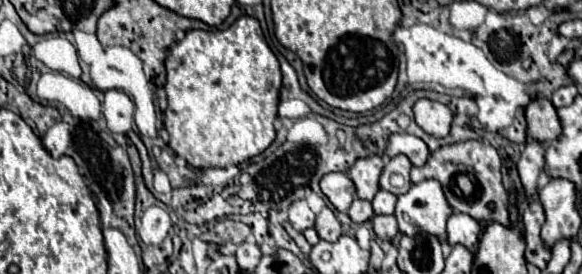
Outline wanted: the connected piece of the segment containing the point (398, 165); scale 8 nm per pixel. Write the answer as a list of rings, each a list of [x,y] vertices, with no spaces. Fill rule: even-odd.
[[[398,155],[398,157],[392,157],[384,169],[382,169],[382,177],[380,177],[380,187],[394,193],[394,195],[402,195],[404,191],[410,189],[410,159],[404,157],[404,155]],[[394,175],[400,175],[402,177],[402,187],[394,187],[392,185],[392,177]]]

